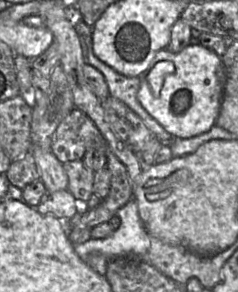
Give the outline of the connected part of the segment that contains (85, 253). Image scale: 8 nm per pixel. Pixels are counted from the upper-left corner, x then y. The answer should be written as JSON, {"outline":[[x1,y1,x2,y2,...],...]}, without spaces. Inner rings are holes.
{"outline":[[132,198,115,216,121,219,121,225,110,236,91,238,74,246,80,259,102,276,106,275,110,258,124,257,149,263,150,234,140,218,137,201],[93,251,100,255,91,254]]}

